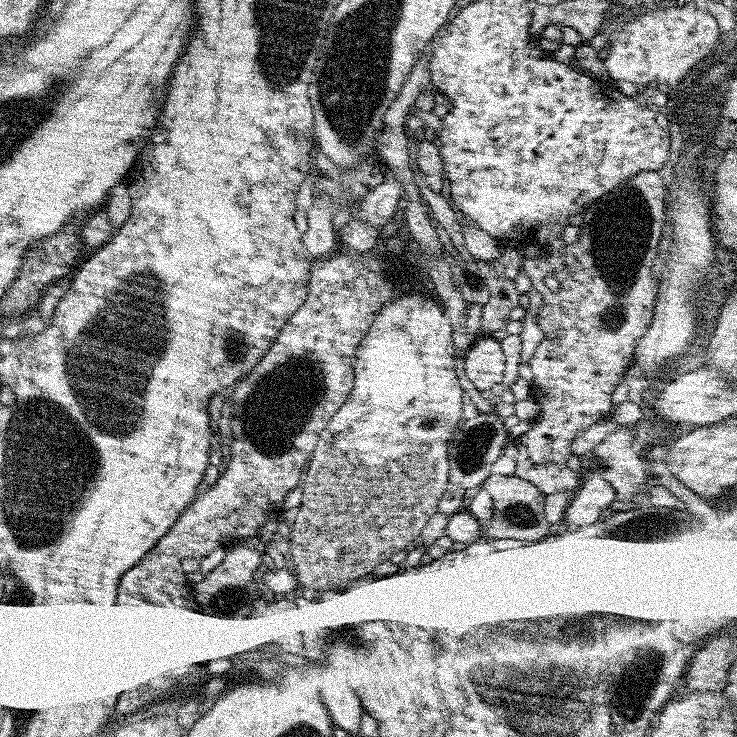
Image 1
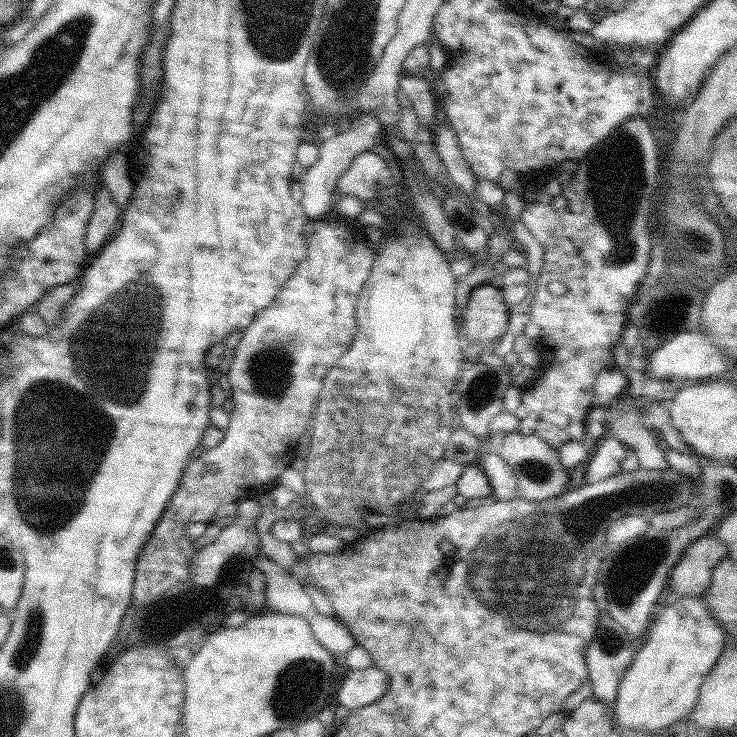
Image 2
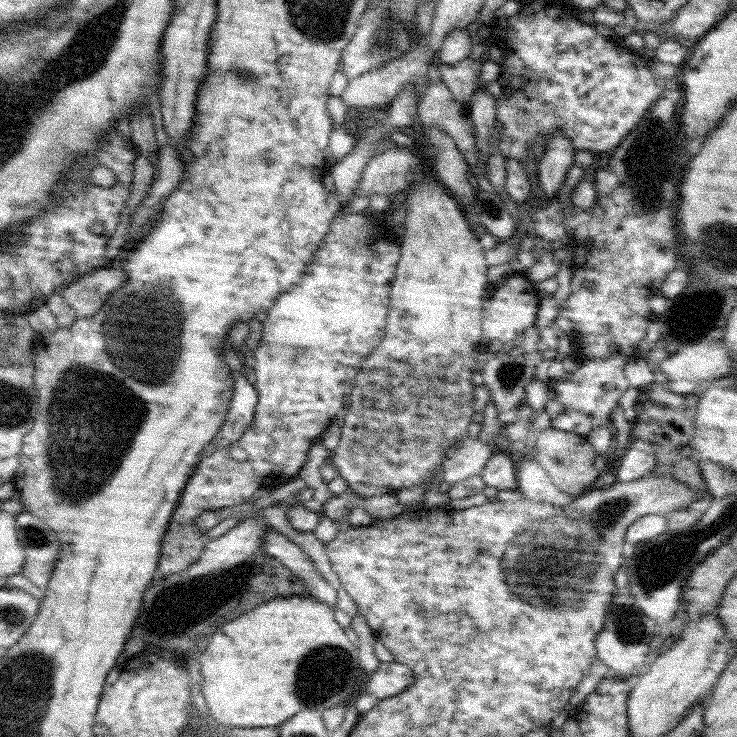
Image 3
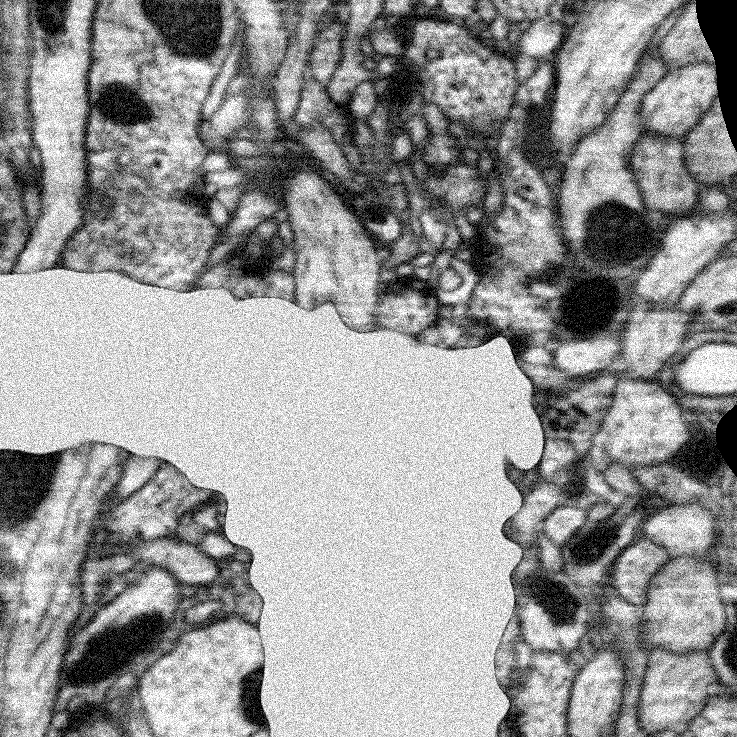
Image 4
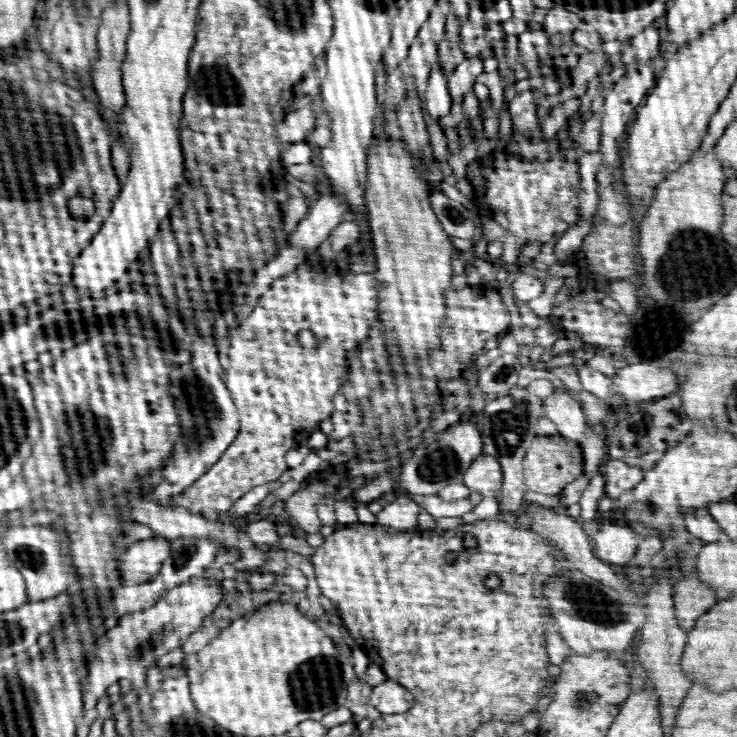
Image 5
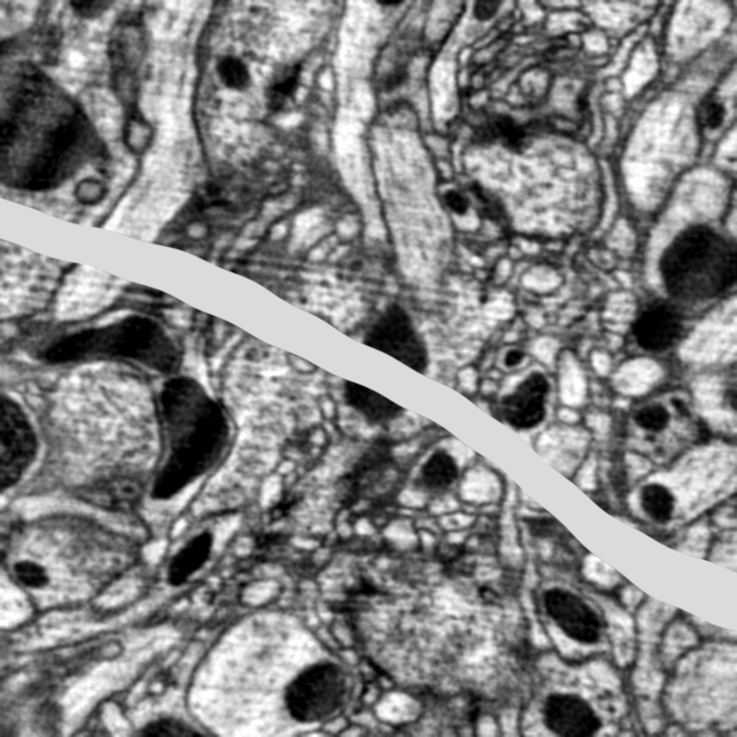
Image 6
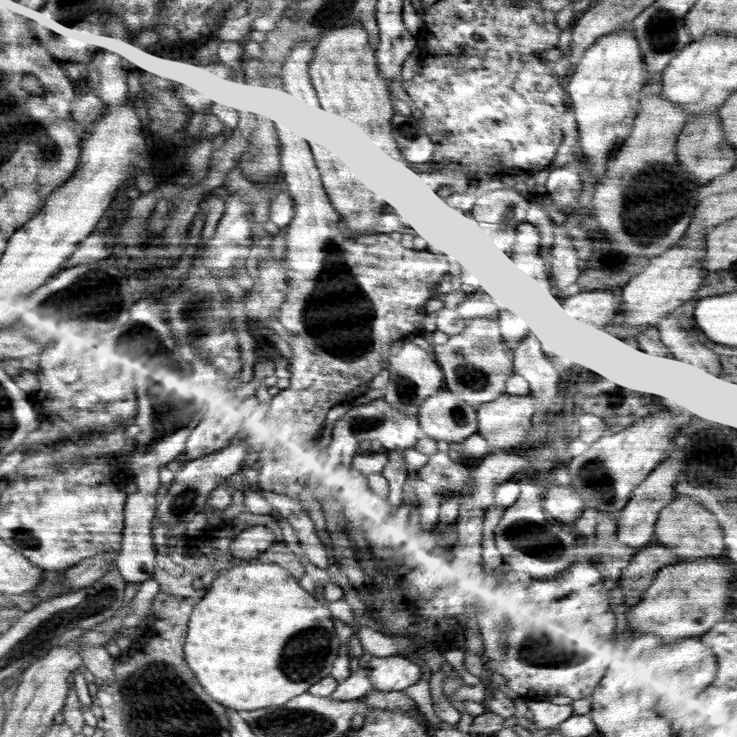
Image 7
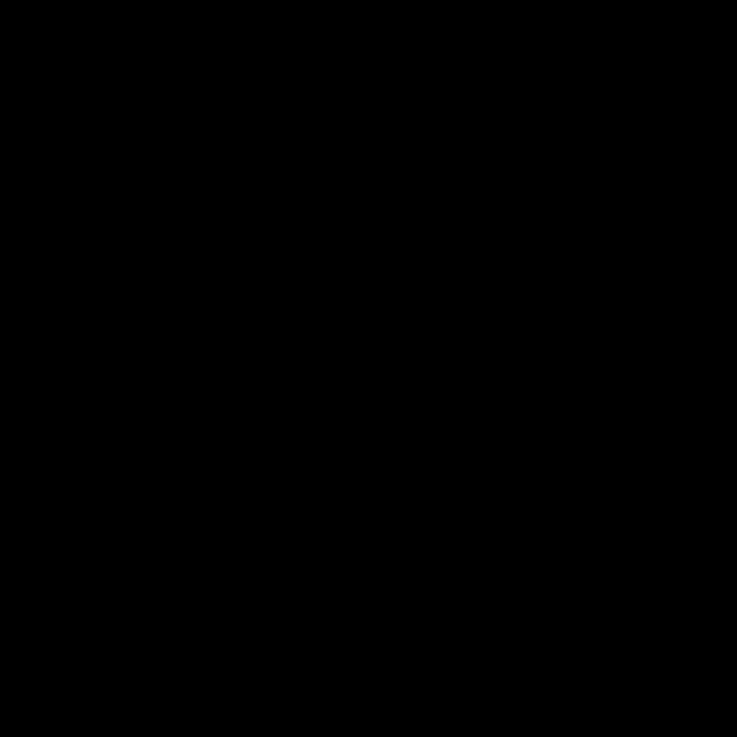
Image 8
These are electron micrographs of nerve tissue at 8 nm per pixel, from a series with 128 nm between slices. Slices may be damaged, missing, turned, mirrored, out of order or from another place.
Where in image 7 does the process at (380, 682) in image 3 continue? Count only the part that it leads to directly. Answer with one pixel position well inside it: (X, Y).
(396, 672)

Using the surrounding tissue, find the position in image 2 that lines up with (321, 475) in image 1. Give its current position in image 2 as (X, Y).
(325, 421)

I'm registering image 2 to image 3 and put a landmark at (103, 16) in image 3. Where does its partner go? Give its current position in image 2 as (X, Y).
(68, 35)

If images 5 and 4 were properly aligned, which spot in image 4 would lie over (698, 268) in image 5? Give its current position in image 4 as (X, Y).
(620, 246)

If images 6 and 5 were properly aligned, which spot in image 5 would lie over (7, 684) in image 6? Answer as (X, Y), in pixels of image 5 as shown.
(14, 671)

